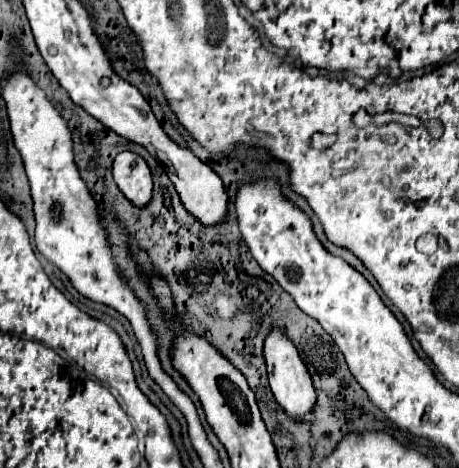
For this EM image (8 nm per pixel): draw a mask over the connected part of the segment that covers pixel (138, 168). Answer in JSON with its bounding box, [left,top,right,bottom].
[113,152,151,208]

